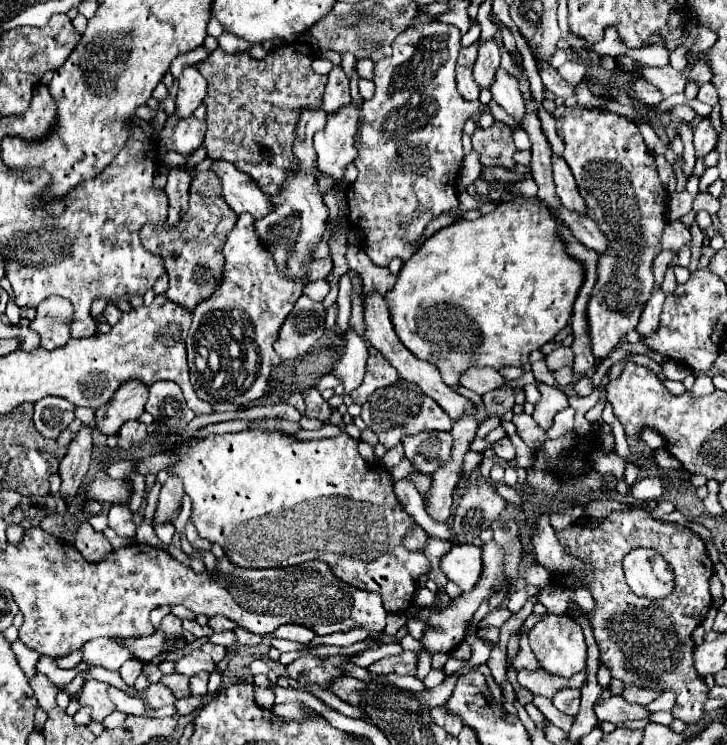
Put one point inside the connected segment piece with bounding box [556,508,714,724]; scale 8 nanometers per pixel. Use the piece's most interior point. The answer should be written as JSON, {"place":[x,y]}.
{"place":[644,643]}

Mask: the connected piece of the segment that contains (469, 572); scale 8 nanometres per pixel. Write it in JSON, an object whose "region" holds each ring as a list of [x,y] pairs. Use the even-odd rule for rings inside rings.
{"region":[[[454,544],[452,550],[442,556],[440,570],[448,580],[456,582],[462,592],[470,592],[482,572],[482,550],[474,544]]]}

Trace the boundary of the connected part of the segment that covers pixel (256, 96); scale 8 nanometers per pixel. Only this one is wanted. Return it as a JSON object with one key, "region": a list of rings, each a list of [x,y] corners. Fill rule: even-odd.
{"region":[[[294,40],[270,50],[262,60],[254,60],[248,52],[228,54],[222,48],[216,48],[206,60],[196,64],[200,74],[208,80],[208,96],[204,98],[204,104],[208,106],[208,130],[204,138],[208,158],[232,162],[238,170],[252,176],[258,188],[268,196],[276,196],[280,192],[284,174],[288,174],[288,166],[292,166],[292,142],[296,142],[296,120],[300,120],[302,110],[322,108],[324,104],[322,96],[328,78],[312,70],[312,60],[314,52],[310,44]]]}

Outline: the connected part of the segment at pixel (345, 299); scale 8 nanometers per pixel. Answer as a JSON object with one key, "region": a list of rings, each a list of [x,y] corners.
{"region":[[[348,276],[340,278],[340,292],[338,292],[338,322],[336,326],[340,328],[340,336],[342,332],[348,328],[348,318],[350,318],[350,294],[352,294],[352,282]]]}

